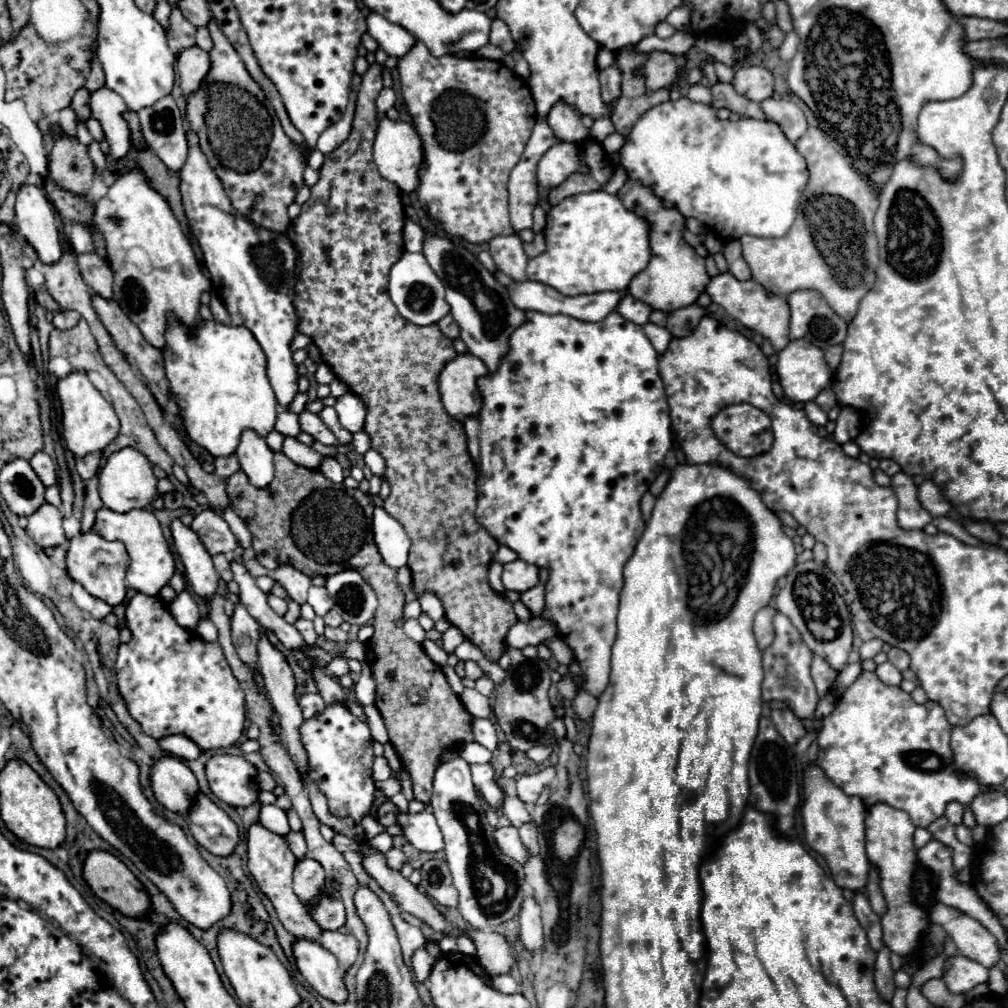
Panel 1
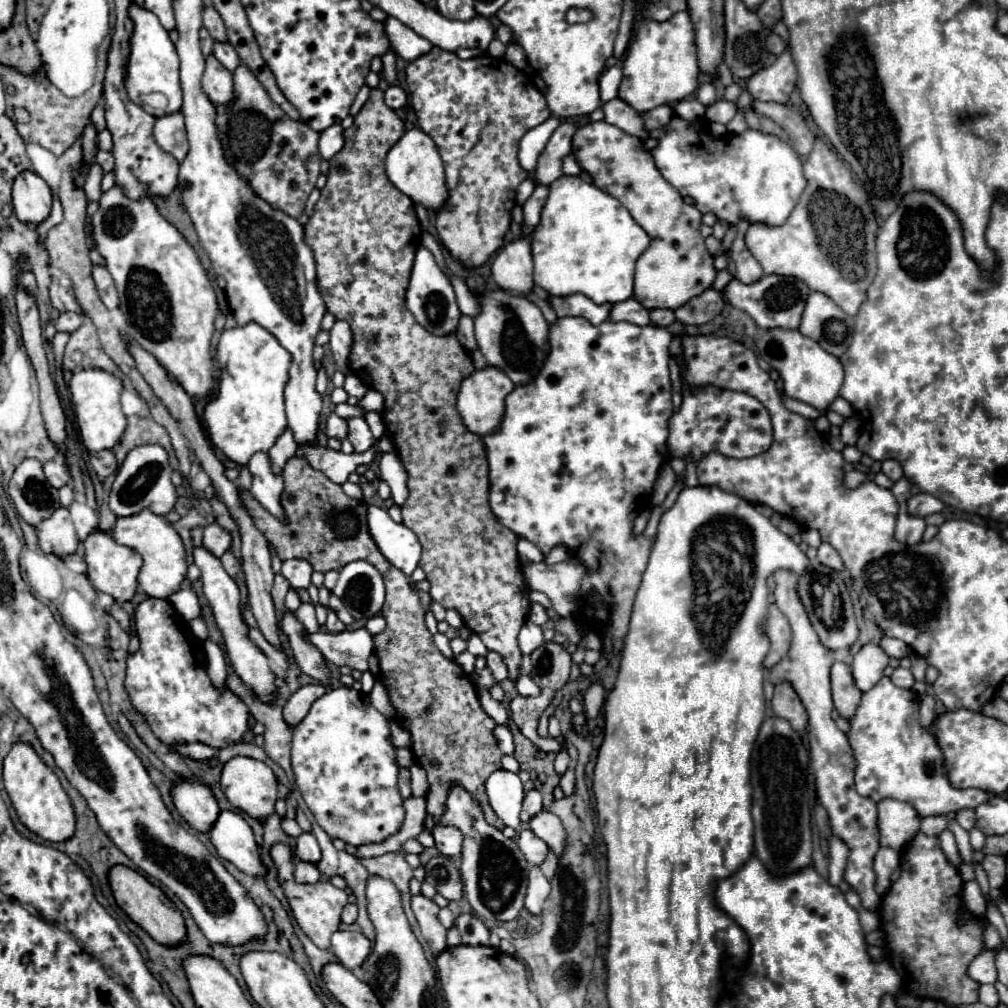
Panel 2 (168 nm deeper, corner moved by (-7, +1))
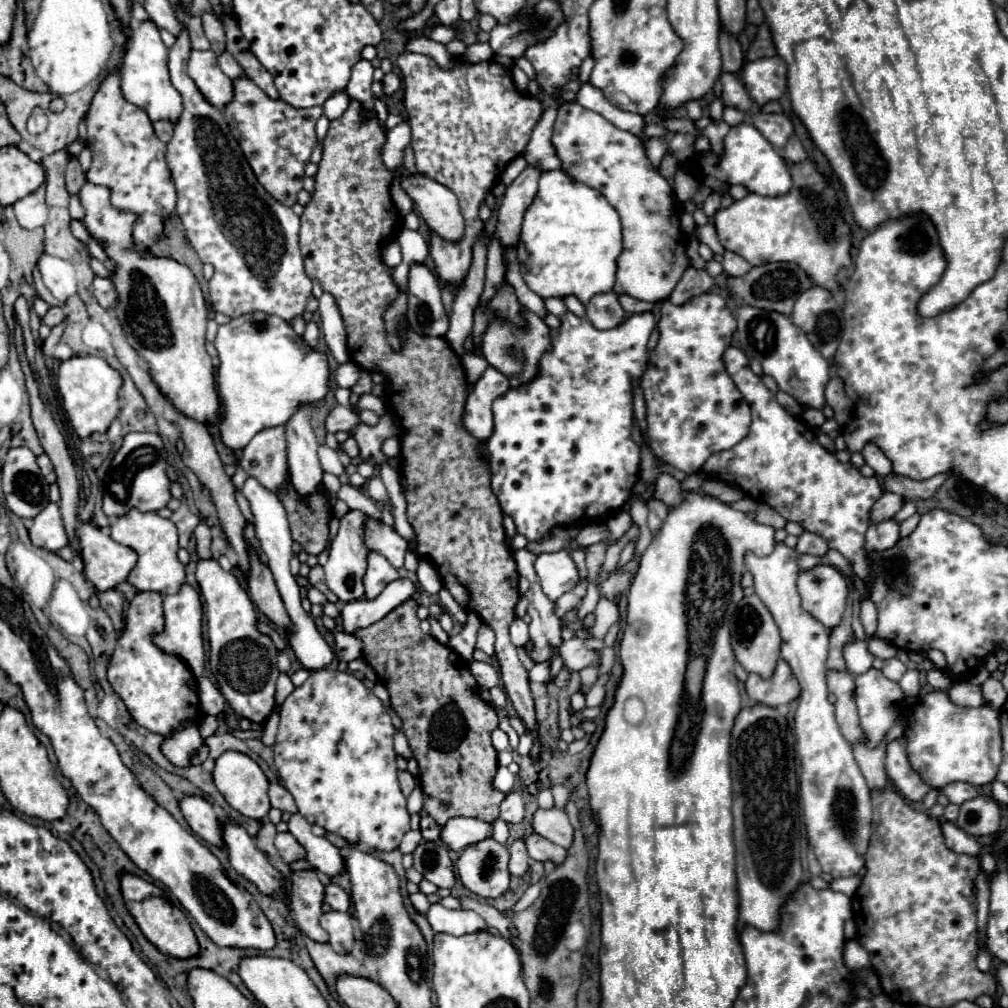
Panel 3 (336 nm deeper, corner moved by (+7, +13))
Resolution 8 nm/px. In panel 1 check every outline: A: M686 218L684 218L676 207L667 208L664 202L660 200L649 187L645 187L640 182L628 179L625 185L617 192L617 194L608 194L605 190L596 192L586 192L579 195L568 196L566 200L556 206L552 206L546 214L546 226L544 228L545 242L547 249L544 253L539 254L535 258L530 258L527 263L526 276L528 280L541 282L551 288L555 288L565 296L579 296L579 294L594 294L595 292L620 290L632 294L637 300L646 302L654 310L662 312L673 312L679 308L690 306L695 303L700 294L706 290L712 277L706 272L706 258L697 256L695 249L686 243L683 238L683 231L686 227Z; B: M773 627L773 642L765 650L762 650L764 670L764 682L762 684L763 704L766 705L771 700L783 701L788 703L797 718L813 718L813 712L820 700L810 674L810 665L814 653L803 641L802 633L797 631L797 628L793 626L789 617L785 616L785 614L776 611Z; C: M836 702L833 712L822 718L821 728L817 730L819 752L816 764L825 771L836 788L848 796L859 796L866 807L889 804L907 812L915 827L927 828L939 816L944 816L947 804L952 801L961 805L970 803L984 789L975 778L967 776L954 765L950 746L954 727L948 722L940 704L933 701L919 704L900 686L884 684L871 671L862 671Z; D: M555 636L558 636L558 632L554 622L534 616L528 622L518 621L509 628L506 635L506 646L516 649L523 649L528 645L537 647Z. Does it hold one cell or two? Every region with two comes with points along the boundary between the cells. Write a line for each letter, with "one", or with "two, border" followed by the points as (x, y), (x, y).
A: two, border (616, 194), (628, 209), (650, 224), (650, 257), (628, 284), (627, 291)
B: one
C: one
D: one

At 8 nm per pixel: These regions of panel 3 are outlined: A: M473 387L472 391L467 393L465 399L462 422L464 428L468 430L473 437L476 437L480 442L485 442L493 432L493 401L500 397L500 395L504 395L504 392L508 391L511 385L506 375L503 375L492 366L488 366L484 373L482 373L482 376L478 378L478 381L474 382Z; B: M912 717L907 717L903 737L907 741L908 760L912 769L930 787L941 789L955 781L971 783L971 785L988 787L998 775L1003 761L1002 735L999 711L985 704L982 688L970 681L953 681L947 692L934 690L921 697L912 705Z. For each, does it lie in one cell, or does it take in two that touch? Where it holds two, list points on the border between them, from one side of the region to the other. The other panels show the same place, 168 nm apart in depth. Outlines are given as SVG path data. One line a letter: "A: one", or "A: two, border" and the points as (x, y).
A: one
B: two, border (947, 692), (949, 698), (961, 706), (975, 707), (985, 704)

